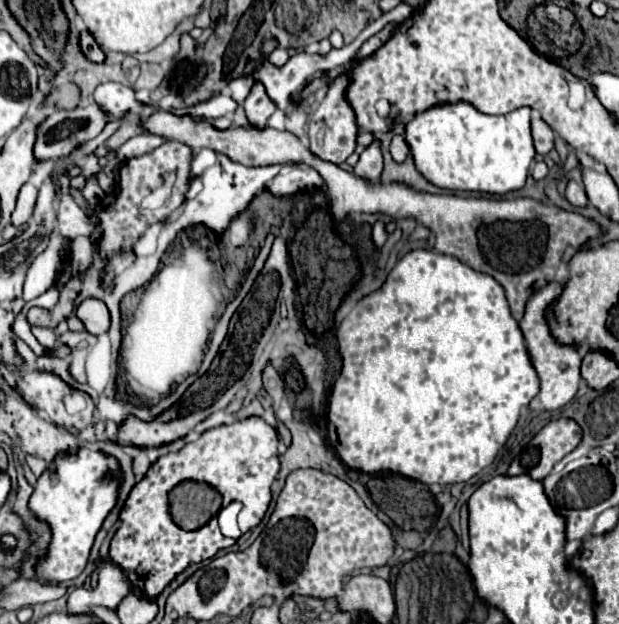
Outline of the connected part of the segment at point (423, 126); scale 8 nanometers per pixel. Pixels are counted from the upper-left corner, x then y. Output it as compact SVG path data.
M470 103L436 105L406 125L406 141L416 169L436 187L504 195L524 187L530 163L536 157L530 113L530 107L506 115L486 115Z

